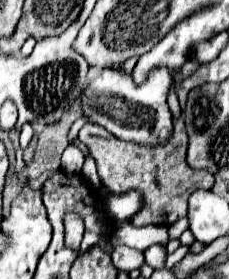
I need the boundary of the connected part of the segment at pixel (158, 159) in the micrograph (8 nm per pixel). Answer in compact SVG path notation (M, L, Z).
M173 117L173 135L165 145L139 145L139 143L127 143L121 139L105 139L105 129L95 125L83 125L81 129L81 143L89 147L91 157L97 163L97 171L101 177L101 183L115 195L121 195L129 189L143 191L145 205L143 209L133 217L135 227L143 225L173 225L181 217L187 215L187 199L197 189L211 189L213 187L213 175L209 171L195 171L187 165L185 155L175 155L177 147L187 149L187 135L185 135L185 123L183 117Z

